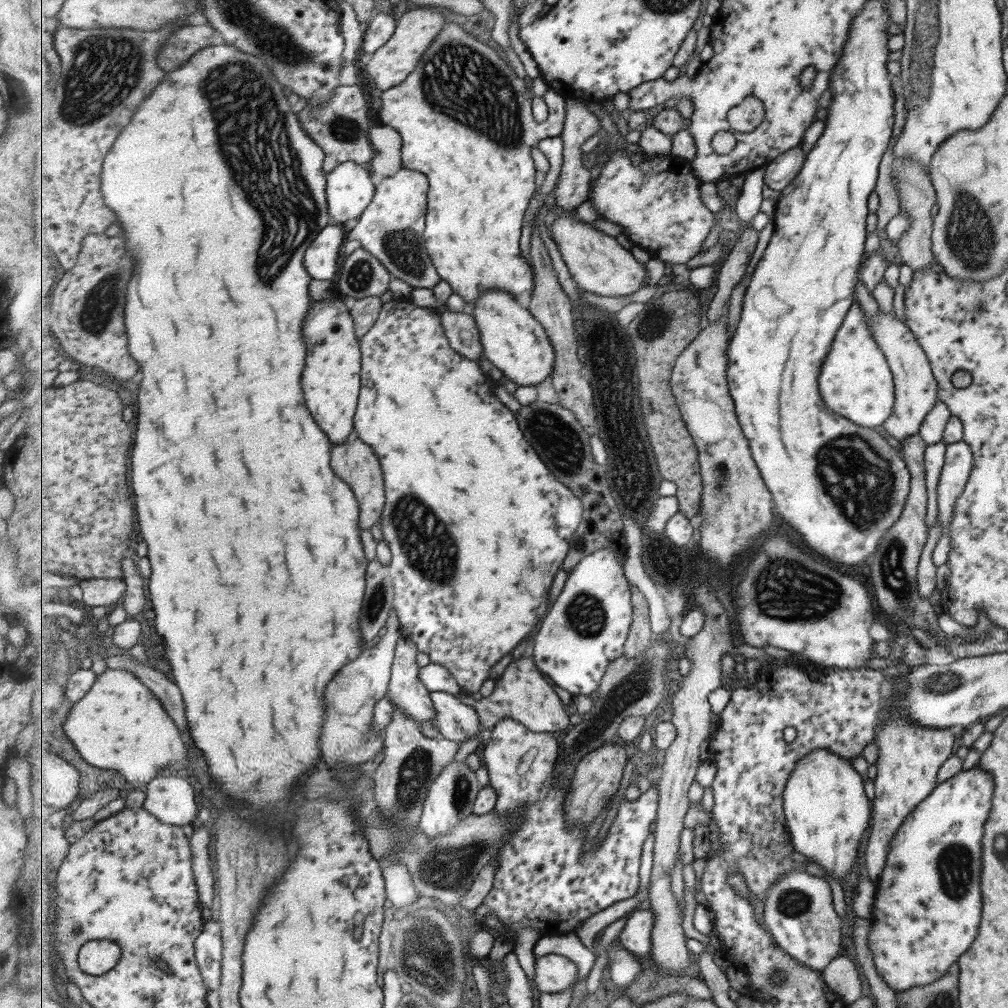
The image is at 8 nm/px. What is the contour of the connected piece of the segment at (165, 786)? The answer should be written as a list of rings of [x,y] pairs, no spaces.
[[[164,770],[154,782],[147,784],[144,790],[146,798],[143,805],[161,822],[185,827],[196,820],[199,810],[195,802],[195,788],[174,770]]]

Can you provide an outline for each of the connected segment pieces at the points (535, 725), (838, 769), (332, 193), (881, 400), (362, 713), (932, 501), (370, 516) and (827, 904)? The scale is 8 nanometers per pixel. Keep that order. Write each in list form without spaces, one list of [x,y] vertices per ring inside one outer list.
[[[528,651],[507,665],[489,696],[473,701],[472,705],[481,718],[483,730],[493,729],[506,718],[518,720],[536,733],[556,733],[571,726],[572,711],[565,710],[561,696],[553,690],[553,685],[543,678],[543,672]]]
[[[817,750],[799,761],[786,786],[783,806],[786,807],[787,826],[790,827],[794,848],[809,862],[821,866],[821,870],[825,870],[833,880],[843,880],[851,872],[859,842],[863,838],[863,832],[869,826],[870,800],[863,791],[863,784],[861,776],[845,758],[839,758],[838,754],[833,754],[833,752]]]
[[[347,161],[327,173],[330,216],[338,224],[359,218],[374,200],[376,186],[370,168]]]
[[[857,300],[839,325],[817,376],[817,392],[827,408],[855,424],[873,429],[881,426],[893,408],[893,383],[886,358],[867,329]]]
[[[392,614],[386,625],[387,632],[380,641],[343,666],[341,672],[331,680],[331,686],[327,688],[329,718],[326,718],[323,730],[323,752],[327,764],[363,764],[384,753],[385,736],[374,729],[375,710],[376,704],[389,696],[396,646],[402,635],[400,626],[397,615]]]
[[[937,442],[937,444],[926,445],[923,451],[923,468],[925,469],[925,524],[927,524],[927,534],[934,524],[937,517],[936,486],[940,475],[940,470],[944,461],[944,452],[946,444]]]
[[[359,437],[351,444],[347,441],[335,444],[332,450],[331,466],[334,467],[334,471],[339,477],[351,485],[351,489],[354,490],[355,496],[358,498],[361,507],[359,525],[362,526],[362,529],[373,528],[385,510],[386,488],[382,463],[379,462],[379,457],[375,454],[373,447]]]
[[[801,867],[771,886],[764,903],[764,920],[783,950],[803,962],[803,966],[821,970],[840,955],[841,922],[833,912],[829,886],[807,872],[799,872],[799,869]]]

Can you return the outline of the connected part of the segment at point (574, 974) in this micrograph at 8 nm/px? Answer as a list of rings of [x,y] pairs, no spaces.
[[[547,954],[535,956],[534,984],[543,993],[568,992],[579,980],[579,965],[567,956]]]

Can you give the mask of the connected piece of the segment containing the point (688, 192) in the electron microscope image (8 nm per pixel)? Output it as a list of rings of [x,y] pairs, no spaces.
[[[615,141],[614,150],[609,153],[609,159],[603,165],[601,174],[593,182],[589,200],[606,220],[621,226],[621,234],[627,235],[634,245],[644,249],[651,258],[674,264],[687,264],[689,260],[697,261],[717,219],[717,215],[703,202],[703,182],[694,174],[690,160],[673,154],[647,157],[639,164],[633,164],[631,154]]]

